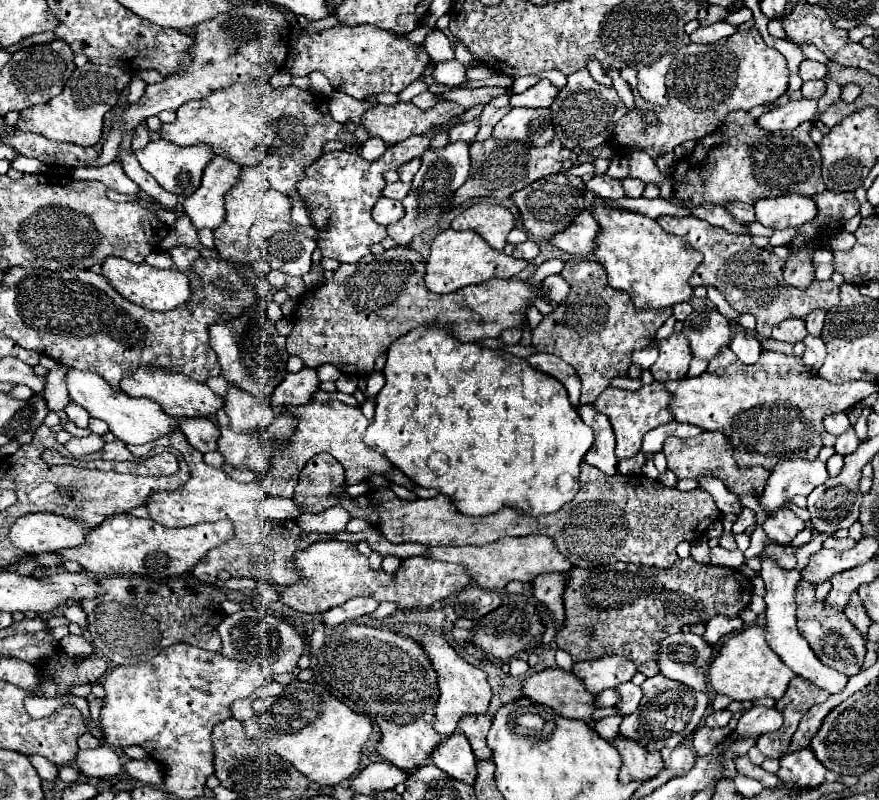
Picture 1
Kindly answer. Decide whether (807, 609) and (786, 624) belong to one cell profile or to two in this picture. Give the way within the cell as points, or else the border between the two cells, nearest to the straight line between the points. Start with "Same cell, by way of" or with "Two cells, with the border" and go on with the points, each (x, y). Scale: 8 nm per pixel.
Two cells, with the border (800, 583), (797, 585), (795, 595), (797, 604), (797, 629), (799, 629), (800, 636), (803, 636), (804, 640), (807, 640), (808, 643)

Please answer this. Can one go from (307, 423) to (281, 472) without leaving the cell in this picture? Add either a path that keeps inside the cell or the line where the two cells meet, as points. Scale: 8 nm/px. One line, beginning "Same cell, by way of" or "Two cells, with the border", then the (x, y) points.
Same cell, by way of (288, 461)

